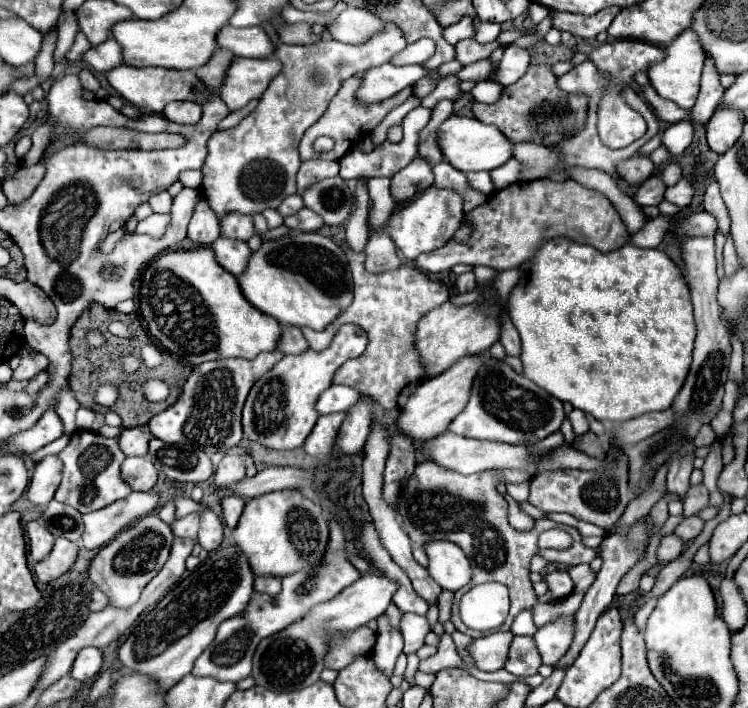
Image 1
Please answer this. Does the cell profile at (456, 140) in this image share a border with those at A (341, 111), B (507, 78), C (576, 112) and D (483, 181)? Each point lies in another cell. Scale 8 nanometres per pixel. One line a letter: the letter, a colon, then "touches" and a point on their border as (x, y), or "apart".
A: apart
B: apart
C: touches (496, 128)
D: touches (477, 170)

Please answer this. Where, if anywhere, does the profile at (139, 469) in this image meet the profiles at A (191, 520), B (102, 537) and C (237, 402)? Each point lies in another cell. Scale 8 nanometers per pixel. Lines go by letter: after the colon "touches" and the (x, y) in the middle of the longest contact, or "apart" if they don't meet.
A: apart
B: touches (142, 491)
C: touches (135, 456)

